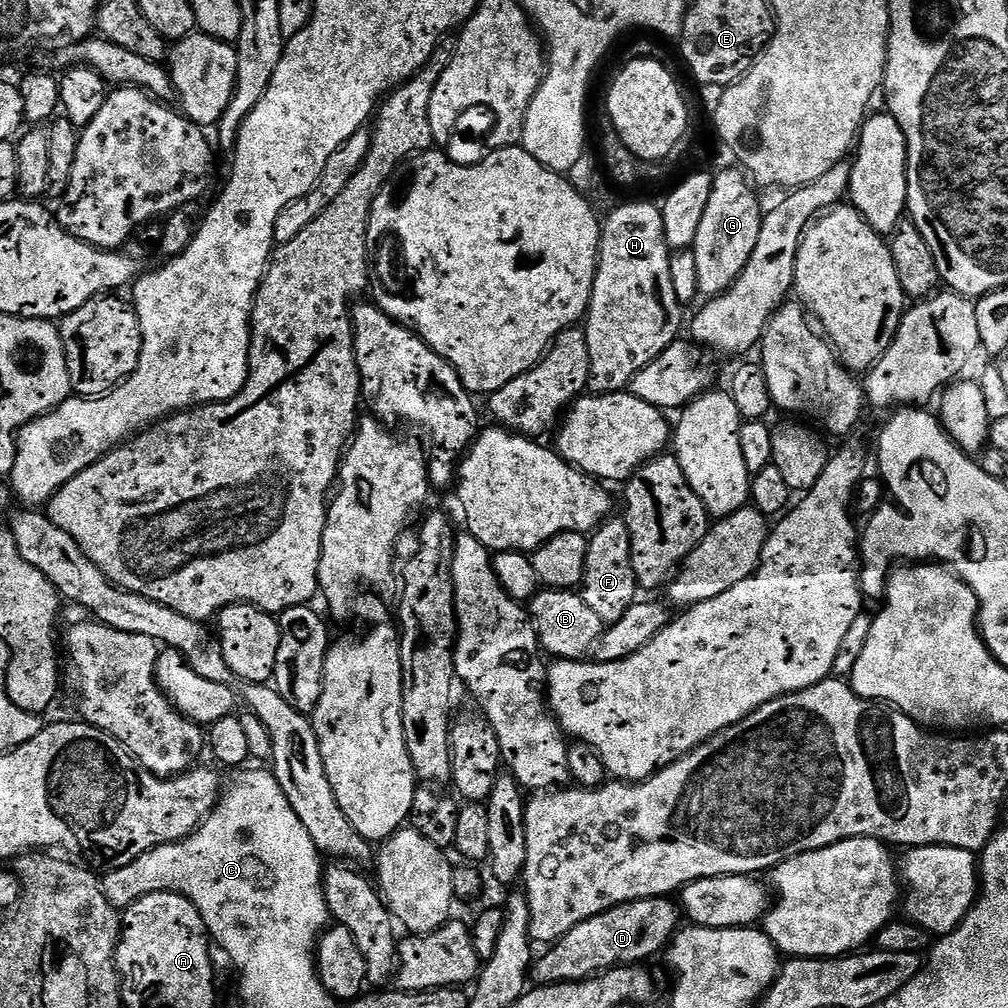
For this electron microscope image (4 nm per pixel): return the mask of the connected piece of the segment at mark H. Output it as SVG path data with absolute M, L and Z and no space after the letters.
M624 204L621 208L616 208L609 214L608 220L603 221L602 231L600 233L600 259L596 265L596 281L592 287L592 302L588 305L588 315L586 325L583 329L584 340L588 344L588 353L590 354L590 374L588 382L591 391L596 394L605 392L619 392L627 389L631 385L633 378L639 374L651 360L657 360L658 357L671 344L677 343L680 332L680 311L682 305L680 299L674 294L674 285L670 283L670 249L666 238L664 237L664 214L659 207L652 204Z

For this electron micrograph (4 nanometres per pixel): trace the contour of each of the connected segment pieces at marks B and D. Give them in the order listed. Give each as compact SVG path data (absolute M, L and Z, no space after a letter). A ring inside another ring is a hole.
M540 590L530 601L530 619L540 647L556 660L583 661L595 649L606 625L576 590ZM549 652L549 653L548 653Z
M655 896L649 900L635 900L629 904L619 904L586 922L578 922L574 930L570 930L563 938L557 940L547 950L535 957L530 973L533 985L546 984L577 984L580 980L589 980L601 972L609 972L612 968L625 966L640 966L651 956L656 956L671 945L673 936L676 935L682 924L682 908L675 899L666 896Z

